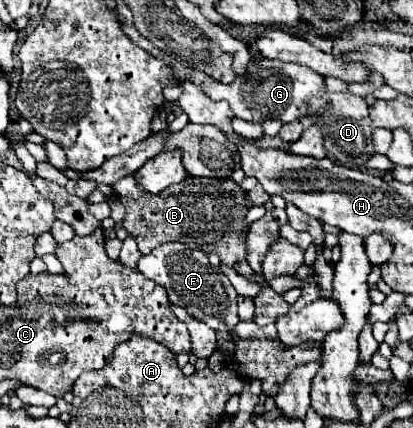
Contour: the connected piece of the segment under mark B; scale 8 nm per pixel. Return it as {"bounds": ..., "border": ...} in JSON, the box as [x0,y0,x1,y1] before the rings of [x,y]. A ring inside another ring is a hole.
{"bounds":[113,175,249,267],"border":[[[129,175],[119,179],[113,185],[113,191],[127,211],[123,227],[137,241],[141,253],[149,253],[161,243],[178,241],[205,253],[217,253],[229,267],[233,267],[237,259],[245,257],[245,237],[249,231],[249,225],[245,223],[245,193],[233,179],[221,181],[189,177],[173,187],[167,187],[159,195],[151,195],[141,191],[135,177]]]}

